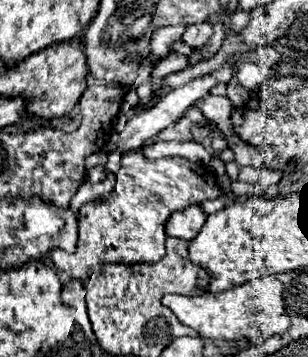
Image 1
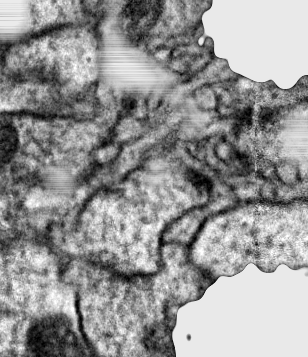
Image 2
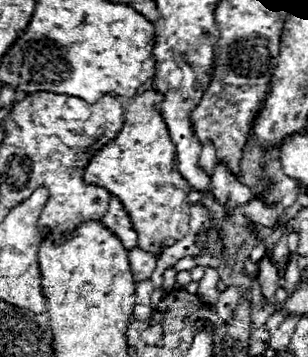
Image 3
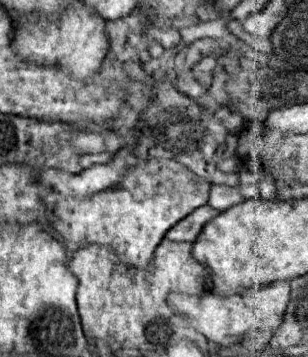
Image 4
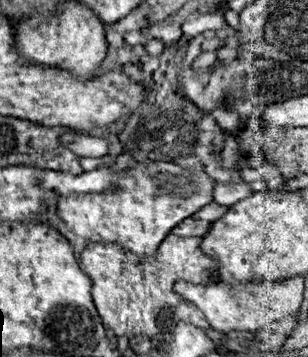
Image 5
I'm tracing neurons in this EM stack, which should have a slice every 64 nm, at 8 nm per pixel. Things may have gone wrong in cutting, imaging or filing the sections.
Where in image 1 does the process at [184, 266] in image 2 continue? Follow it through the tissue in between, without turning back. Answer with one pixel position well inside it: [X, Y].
[126, 307]

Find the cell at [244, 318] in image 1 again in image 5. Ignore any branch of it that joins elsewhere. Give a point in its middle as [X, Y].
[228, 306]

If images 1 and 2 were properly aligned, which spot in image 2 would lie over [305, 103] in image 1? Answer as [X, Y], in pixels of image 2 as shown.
[295, 114]

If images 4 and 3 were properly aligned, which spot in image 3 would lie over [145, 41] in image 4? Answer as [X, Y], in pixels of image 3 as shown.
[307, 229]

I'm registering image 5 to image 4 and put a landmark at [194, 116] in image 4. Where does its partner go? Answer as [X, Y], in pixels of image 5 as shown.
[189, 119]

